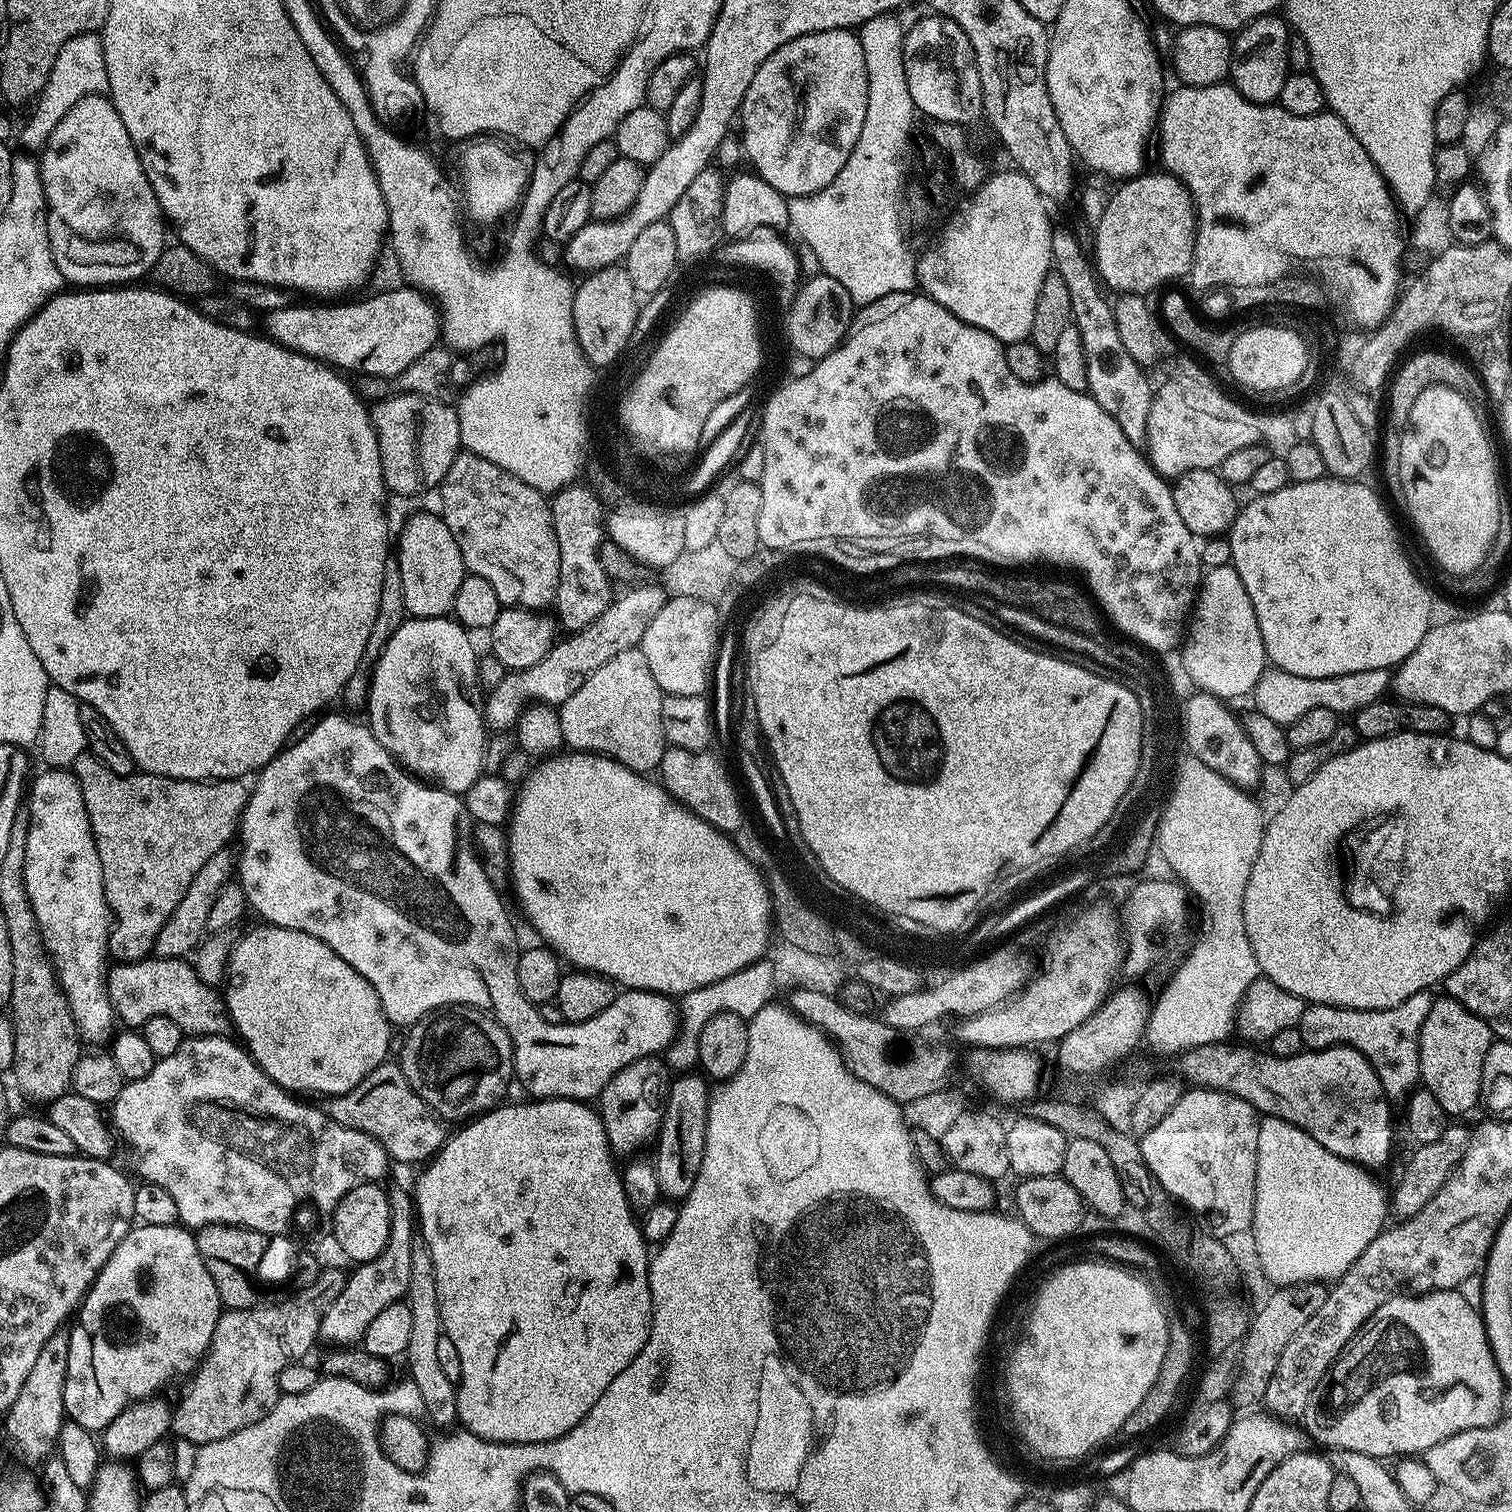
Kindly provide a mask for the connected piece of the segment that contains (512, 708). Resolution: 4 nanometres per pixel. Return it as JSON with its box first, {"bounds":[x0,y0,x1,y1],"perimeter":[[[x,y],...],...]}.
{"bounds":[482,583,666,730],"perimeter":[[[657,583],[656,585],[648,584],[642,588],[634,587],[636,586],[629,587],[629,592],[624,592],[621,596],[619,593],[613,599],[612,604],[606,606],[606,610],[602,610],[602,614],[598,614],[598,618],[594,618],[594,622],[590,622],[590,626],[586,626],[580,632],[565,635],[565,640],[557,639],[553,643],[552,649],[538,662],[534,662],[534,666],[505,671],[498,684],[487,693],[488,701],[483,701],[482,704],[487,727],[492,730],[512,730],[517,727],[522,713],[529,706],[564,704],[566,698],[570,698],[570,694],[574,694],[574,690],[578,690],[578,686],[582,686],[584,677],[594,674],[594,670],[598,670],[598,666],[602,666],[602,662],[610,662],[610,658],[614,658],[614,654],[622,654],[622,650],[637,647],[646,634],[646,626],[650,626],[650,622],[654,622],[654,614],[658,614],[658,610],[662,610],[666,593],[663,587]]]}

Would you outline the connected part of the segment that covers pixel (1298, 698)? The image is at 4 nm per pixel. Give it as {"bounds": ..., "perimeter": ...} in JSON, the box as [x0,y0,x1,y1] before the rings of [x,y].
{"bounds":[1254,667,1394,726],"perimeter":[[[1269,667],[1260,675],[1254,689],[1256,696],[1255,711],[1266,714],[1274,722],[1285,726],[1298,722],[1302,714],[1309,710],[1334,710],[1338,714],[1354,714],[1362,710],[1362,706],[1370,706],[1370,702],[1381,699],[1384,692],[1389,691],[1394,676],[1389,669],[1358,670],[1354,674],[1342,674],[1334,678],[1298,678],[1298,674],[1286,674],[1286,670]]]}

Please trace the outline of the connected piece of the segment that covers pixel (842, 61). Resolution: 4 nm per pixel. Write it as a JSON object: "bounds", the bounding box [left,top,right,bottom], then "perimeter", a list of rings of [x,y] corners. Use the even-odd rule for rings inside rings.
{"bounds":[738,28,868,198],"perimeter":[[[847,28],[838,30],[822,30],[814,34],[806,34],[802,38],[794,38],[794,42],[786,42],[762,66],[758,66],[758,74],[754,74],[754,82],[750,82],[750,90],[746,90],[746,98],[742,102],[738,113],[738,128],[744,131],[744,152],[756,175],[761,176],[774,190],[778,190],[783,196],[799,198],[801,196],[812,196],[818,190],[830,186],[834,178],[838,178],[838,170],[846,166],[846,158],[850,158],[850,150],[854,150],[854,142],[858,142],[858,134],[862,134],[862,126],[866,122],[866,98],[868,97],[868,83],[866,82],[866,58],[864,47],[859,35]]]}

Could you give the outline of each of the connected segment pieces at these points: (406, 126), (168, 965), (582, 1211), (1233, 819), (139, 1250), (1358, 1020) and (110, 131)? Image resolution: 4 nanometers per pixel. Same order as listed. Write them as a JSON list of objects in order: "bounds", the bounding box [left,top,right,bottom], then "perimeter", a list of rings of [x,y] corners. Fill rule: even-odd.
[{"bounds":[362,4,434,136],"perimeter":[[[412,4],[412,8],[420,8],[420,12],[412,12],[412,16],[404,16],[396,28],[388,28],[388,32],[380,32],[376,40],[372,40],[372,64],[362,69],[364,87],[368,90],[368,97],[376,100],[376,114],[380,116],[380,128],[386,128],[392,134],[407,136],[412,132],[412,122],[422,117],[424,95],[416,85],[415,79],[408,76],[400,67],[409,63],[418,41],[423,37],[430,21],[424,16],[424,8],[434,8],[434,4]],[[382,34],[396,34],[396,36],[382,36]]]},{"bounds":[106,958,229,1036],"perimeter":[[[145,958],[113,963],[106,972],[106,987],[113,1017],[129,1029],[143,1029],[150,1018],[165,1016],[178,1022],[188,1036],[223,1036],[229,1031],[228,1010],[221,993],[202,983],[187,959]]]},{"bounds":[414,1098,652,1444],"perimeter":[[[532,1098],[527,1102],[529,1104],[501,1103],[465,1123],[461,1132],[453,1136],[451,1133],[443,1148],[423,1165],[424,1173],[417,1178],[414,1191],[418,1232],[428,1244],[430,1258],[433,1259],[443,1335],[454,1342],[458,1358],[462,1358],[463,1378],[456,1389],[459,1423],[475,1436],[499,1444],[544,1444],[574,1430],[574,1426],[594,1410],[610,1382],[614,1382],[614,1378],[618,1378],[618,1374],[638,1358],[652,1329],[652,1295],[648,1281],[650,1244],[645,1240],[641,1221],[628,1201],[624,1178],[618,1164],[616,1168],[617,1157],[599,1111],[582,1100]]]},{"bounds":[1143,759,1266,1057],"perimeter":[[[1196,759],[1193,763],[1187,763],[1179,780],[1179,785],[1172,787],[1161,814],[1158,850],[1160,846],[1165,862],[1172,867],[1171,875],[1183,882],[1195,899],[1197,896],[1201,900],[1204,921],[1200,924],[1200,941],[1197,944],[1195,941],[1187,949],[1186,955],[1179,961],[1180,969],[1169,978],[1156,1005],[1151,1005],[1143,1036],[1143,1043],[1146,1046],[1148,1044],[1150,1051],[1160,1056],[1176,1057],[1207,1044],[1225,1043],[1231,1037],[1228,1035],[1237,1027],[1245,992],[1261,975],[1254,958],[1254,946],[1250,946],[1250,938],[1246,934],[1242,902],[1246,898],[1246,882],[1250,882],[1250,870],[1254,870],[1254,862],[1258,862],[1266,823],[1266,812],[1264,816],[1259,802],[1252,794],[1206,766],[1206,762]]]},{"bounds":[64,1223,222,1433],"perimeter":[[[174,1223],[170,1226],[146,1226],[145,1224],[140,1224],[131,1228],[126,1234],[126,1238],[122,1238],[122,1242],[118,1242],[114,1254],[110,1254],[106,1266],[102,1266],[102,1270],[96,1276],[96,1281],[89,1288],[78,1309],[80,1321],[76,1325],[73,1323],[68,1332],[70,1356],[66,1366],[66,1386],[64,1387],[64,1410],[67,1419],[77,1423],[78,1426],[84,1427],[90,1433],[99,1433],[107,1424],[114,1422],[114,1418],[118,1418],[118,1414],[122,1414],[122,1410],[126,1410],[131,1404],[138,1404],[143,1400],[155,1397],[159,1393],[156,1391],[159,1388],[166,1387],[175,1376],[185,1375],[184,1377],[187,1377],[195,1372],[210,1346],[214,1328],[218,1326],[218,1318],[221,1311],[222,1305],[218,1294],[218,1286],[214,1286],[214,1278],[208,1269],[208,1261],[198,1250],[196,1237],[187,1227]]]},{"bounds":[1298,991,1433,1098],"perimeter":[[[1431,991],[1415,992],[1406,998],[1406,1002],[1382,1010],[1308,1004],[1298,1027],[1305,1049],[1335,1048],[1338,1044],[1356,1048],[1376,1066],[1385,1092],[1389,1097],[1396,1098],[1399,1092],[1404,1094],[1415,1089],[1420,1080],[1420,1031],[1426,1022],[1426,1014],[1430,1014],[1433,999]]]},{"bounds":[38,95,166,286],"perimeter":[[[107,95],[82,98],[54,126],[54,134],[50,134],[38,159],[48,203],[50,246],[65,281],[72,286],[124,286],[139,281],[139,276],[147,277],[166,247],[166,217],[111,99]]]}]

